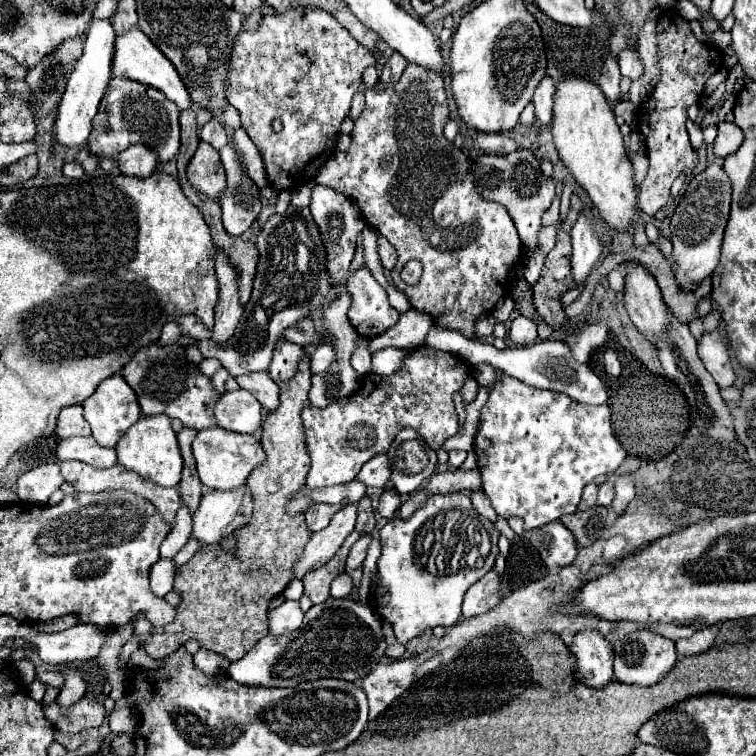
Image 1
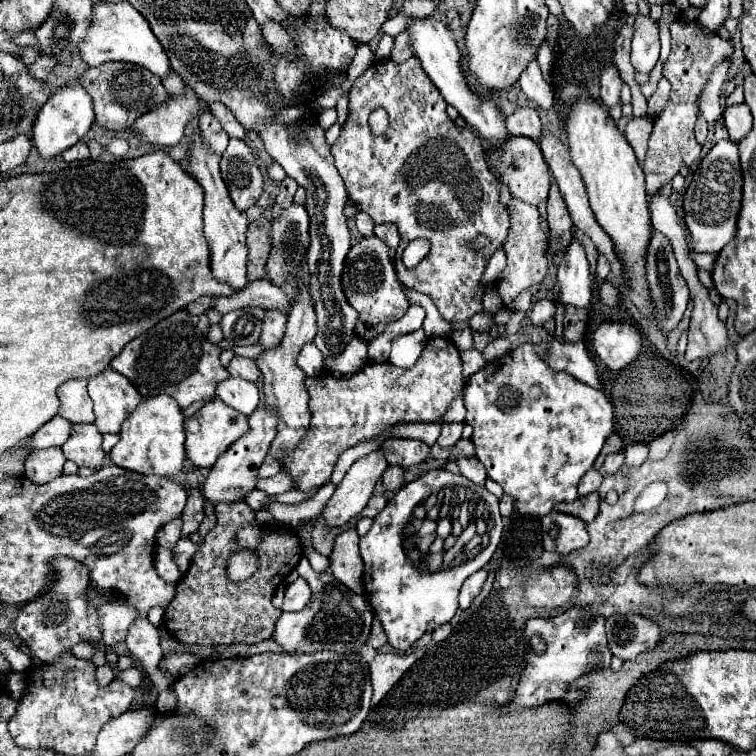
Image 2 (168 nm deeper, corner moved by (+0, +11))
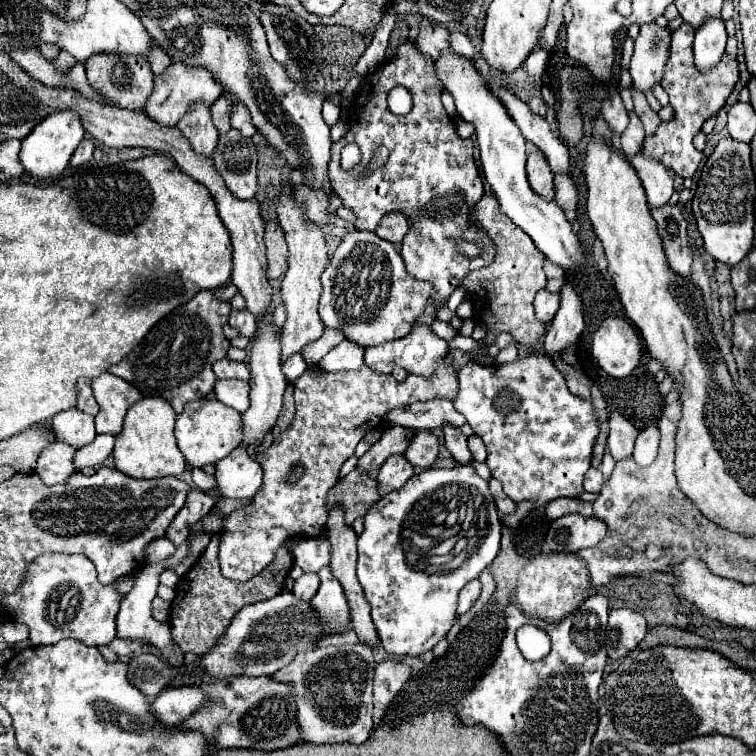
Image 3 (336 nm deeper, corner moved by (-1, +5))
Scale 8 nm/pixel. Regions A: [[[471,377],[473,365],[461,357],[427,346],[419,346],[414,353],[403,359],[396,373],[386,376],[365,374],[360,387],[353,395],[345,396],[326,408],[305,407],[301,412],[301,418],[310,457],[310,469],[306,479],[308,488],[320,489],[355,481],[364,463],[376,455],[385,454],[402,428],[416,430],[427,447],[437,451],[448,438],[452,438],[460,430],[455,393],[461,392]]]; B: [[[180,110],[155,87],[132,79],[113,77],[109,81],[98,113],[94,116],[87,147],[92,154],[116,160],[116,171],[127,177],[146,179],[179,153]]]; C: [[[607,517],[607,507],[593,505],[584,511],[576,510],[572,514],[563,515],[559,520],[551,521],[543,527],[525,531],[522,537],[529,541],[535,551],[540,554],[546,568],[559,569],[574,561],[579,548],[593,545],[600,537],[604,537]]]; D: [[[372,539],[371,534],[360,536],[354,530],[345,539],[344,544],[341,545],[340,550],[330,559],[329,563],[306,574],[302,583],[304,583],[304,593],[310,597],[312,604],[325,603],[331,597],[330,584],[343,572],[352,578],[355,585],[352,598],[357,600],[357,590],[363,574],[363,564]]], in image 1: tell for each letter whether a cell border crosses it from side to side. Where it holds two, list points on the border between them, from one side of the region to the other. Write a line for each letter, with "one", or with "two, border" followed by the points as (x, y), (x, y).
A: one
B: two, border (116, 160), (128, 146), (138, 143), (143, 144), (155, 154), (158, 165)
C: two, border (559, 519), (571, 533), (579, 547)
D: two, border (360, 536), (349, 549), (345, 561), (345, 571)

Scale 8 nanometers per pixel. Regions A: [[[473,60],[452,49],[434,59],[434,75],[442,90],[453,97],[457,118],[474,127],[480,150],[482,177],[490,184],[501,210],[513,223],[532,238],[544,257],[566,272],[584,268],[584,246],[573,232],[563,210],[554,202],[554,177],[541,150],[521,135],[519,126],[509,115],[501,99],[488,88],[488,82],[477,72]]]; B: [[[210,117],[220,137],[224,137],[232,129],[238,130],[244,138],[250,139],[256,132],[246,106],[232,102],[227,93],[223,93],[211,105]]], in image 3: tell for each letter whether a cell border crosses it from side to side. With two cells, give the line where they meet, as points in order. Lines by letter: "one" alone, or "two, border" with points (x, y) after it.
A: two, border (526, 141), (525, 173), (527, 182), (530, 188), (540, 197), (545, 200), (553, 200)
B: two, border (234, 103), (229, 111), (229, 125), (231, 129)

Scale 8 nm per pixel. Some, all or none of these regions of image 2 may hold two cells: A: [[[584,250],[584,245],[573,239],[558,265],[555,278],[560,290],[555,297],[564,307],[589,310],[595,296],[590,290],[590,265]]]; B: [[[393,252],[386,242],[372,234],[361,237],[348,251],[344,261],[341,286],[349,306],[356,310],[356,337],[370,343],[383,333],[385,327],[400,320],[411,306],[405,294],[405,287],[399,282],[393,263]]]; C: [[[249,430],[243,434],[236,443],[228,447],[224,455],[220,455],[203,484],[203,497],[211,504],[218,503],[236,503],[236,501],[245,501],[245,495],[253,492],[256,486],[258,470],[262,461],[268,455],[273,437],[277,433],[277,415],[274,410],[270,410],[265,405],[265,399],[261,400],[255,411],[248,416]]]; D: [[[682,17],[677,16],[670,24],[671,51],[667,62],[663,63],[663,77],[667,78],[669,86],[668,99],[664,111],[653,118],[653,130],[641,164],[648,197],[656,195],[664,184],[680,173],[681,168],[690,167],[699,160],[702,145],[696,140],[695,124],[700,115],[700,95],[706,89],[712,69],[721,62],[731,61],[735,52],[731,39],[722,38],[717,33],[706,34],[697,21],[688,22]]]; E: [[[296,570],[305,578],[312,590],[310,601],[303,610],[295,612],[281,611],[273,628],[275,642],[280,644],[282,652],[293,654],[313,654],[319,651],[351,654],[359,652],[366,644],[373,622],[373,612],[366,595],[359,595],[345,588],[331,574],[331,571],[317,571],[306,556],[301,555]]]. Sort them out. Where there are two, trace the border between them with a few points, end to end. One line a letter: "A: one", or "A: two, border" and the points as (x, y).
A: one
B: one
C: one
D: one
E: one

